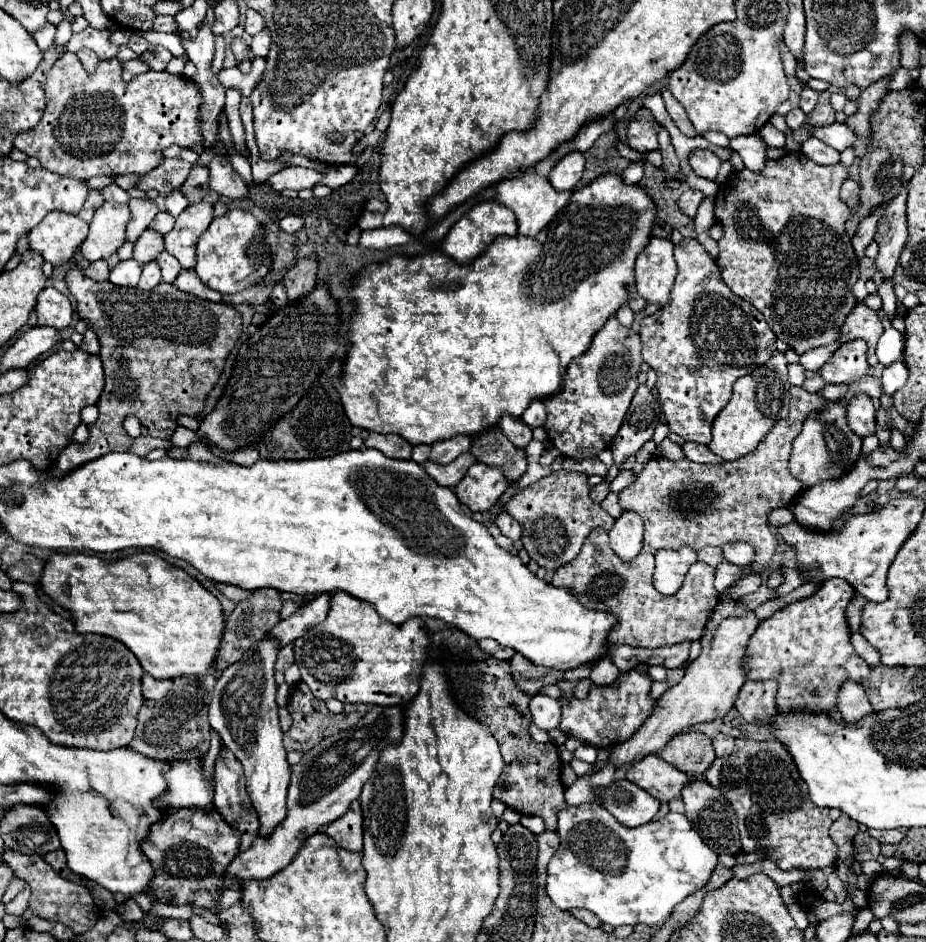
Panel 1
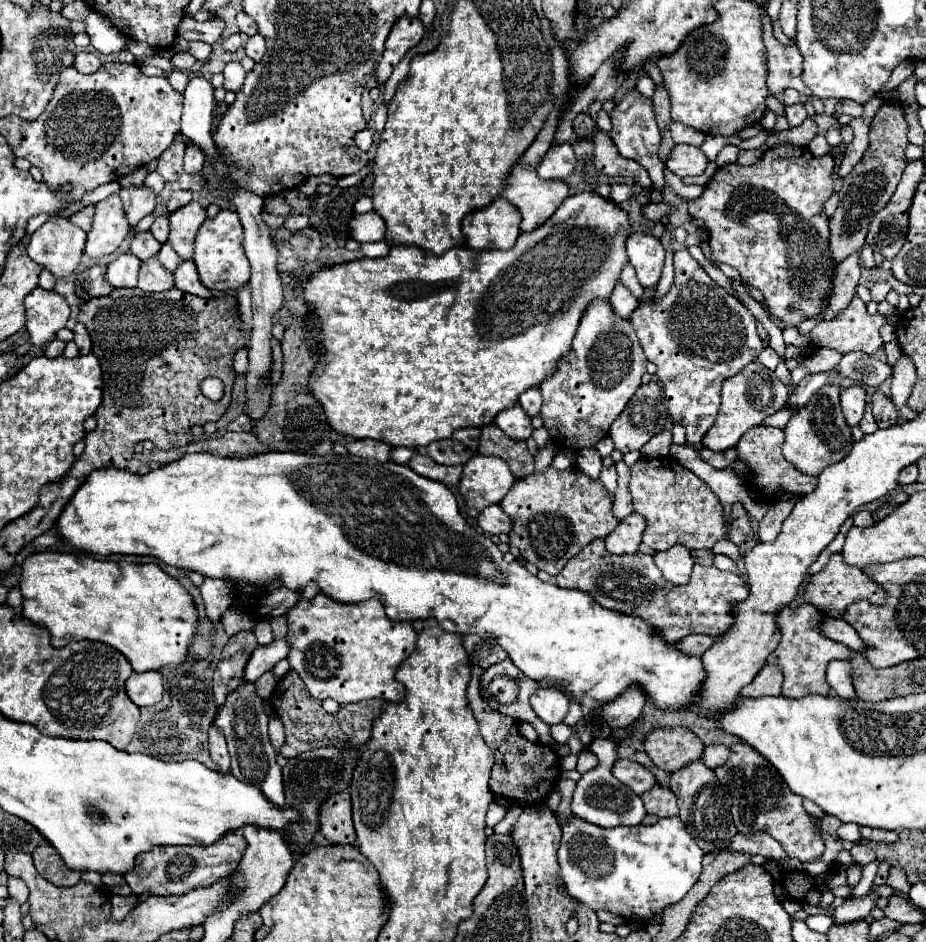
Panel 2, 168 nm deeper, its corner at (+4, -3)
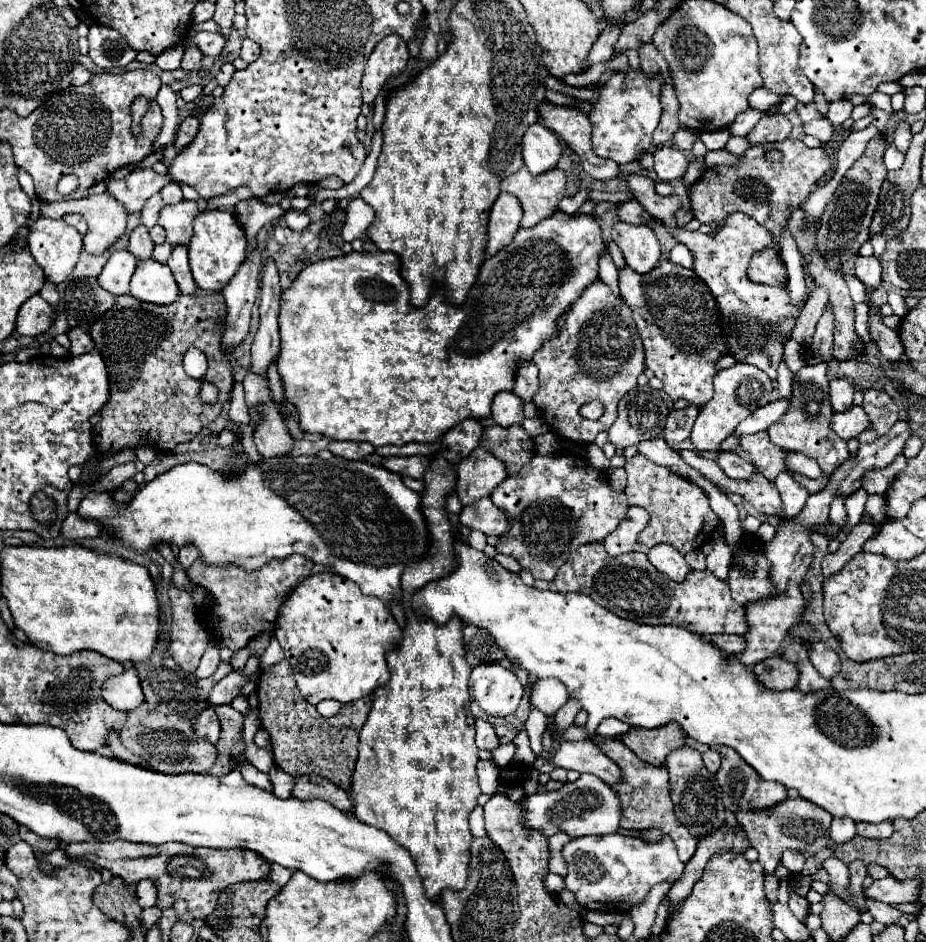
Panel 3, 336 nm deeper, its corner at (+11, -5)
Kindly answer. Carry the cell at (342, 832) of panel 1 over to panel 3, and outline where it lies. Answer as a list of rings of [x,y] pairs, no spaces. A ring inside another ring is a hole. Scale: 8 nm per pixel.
[[[303,775],[299,783],[293,789],[293,795],[301,801],[311,801],[311,799],[323,799],[337,807],[343,813],[349,813],[349,795],[347,791],[335,787],[331,781],[317,777],[317,775]]]

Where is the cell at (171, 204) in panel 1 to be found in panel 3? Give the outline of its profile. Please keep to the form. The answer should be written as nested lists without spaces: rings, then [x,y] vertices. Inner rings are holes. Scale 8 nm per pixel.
[[[167,183],[163,189],[161,189],[161,197],[165,201],[165,205],[175,205],[179,201],[183,201],[183,193],[179,189],[177,183]]]

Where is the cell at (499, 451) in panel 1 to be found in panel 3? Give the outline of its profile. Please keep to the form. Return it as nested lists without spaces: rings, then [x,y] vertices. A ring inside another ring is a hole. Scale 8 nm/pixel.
[[[499,425],[485,427],[479,445],[501,459],[507,465],[509,475],[519,473],[521,467],[529,463],[535,453],[535,443],[521,425],[513,425],[507,429]]]

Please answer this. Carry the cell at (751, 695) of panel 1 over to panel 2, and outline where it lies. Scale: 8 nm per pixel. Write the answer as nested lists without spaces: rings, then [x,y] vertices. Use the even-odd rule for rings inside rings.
[[[764,665],[762,671],[754,677],[750,685],[742,689],[744,697],[764,697],[764,695],[780,695],[782,691],[782,671],[776,665]]]

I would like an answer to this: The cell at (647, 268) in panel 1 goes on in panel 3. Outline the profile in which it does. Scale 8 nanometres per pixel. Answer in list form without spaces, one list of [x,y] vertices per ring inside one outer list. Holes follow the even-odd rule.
[[[615,223],[613,241],[623,251],[627,265],[637,273],[649,273],[657,267],[661,249],[655,233],[649,227]]]

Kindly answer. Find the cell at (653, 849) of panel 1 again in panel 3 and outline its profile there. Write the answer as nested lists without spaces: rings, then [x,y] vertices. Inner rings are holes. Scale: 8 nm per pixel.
[[[591,835],[569,839],[563,847],[567,863],[565,889],[575,893],[575,899],[582,907],[609,913],[627,913],[631,907],[643,903],[651,887],[657,883],[675,883],[683,877],[685,863],[675,851],[669,835],[659,841],[645,841],[643,837],[627,835]]]

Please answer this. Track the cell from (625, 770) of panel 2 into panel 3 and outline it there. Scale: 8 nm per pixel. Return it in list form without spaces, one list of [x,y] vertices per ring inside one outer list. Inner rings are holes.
[[[591,737],[583,741],[563,741],[551,759],[535,759],[533,765],[539,773],[551,773],[553,767],[563,767],[575,769],[579,773],[597,775],[609,785],[621,781],[621,771],[617,763],[613,763]]]

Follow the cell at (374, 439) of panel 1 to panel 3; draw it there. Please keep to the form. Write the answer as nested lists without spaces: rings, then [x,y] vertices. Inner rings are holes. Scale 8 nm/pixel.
[[[331,441],[329,451],[343,459],[361,461],[361,459],[369,457],[375,451],[375,447],[371,443],[357,443],[357,441]]]

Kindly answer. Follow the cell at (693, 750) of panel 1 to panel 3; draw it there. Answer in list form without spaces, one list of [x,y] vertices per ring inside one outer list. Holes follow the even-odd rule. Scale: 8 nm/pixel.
[[[667,723],[659,729],[633,727],[625,735],[621,735],[621,741],[631,751],[635,751],[635,755],[639,759],[643,759],[645,763],[651,763],[655,767],[663,765],[671,751],[685,747],[685,737],[677,723]]]

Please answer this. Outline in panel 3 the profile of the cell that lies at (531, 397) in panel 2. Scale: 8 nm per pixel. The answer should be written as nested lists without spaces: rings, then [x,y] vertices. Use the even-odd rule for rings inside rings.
[[[533,361],[523,365],[523,367],[519,367],[513,393],[517,397],[521,397],[525,403],[531,403],[533,397],[535,397],[537,387],[539,387],[539,377],[537,377],[537,367],[533,365]]]

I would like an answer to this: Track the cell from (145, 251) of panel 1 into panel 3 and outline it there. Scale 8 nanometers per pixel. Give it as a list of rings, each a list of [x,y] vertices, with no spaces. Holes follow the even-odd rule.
[[[139,225],[133,233],[131,233],[131,237],[129,237],[129,251],[137,257],[137,259],[149,259],[151,257],[151,251],[153,251],[153,247],[155,247],[155,243],[151,241],[151,237],[149,237],[149,231],[143,227],[143,225]]]

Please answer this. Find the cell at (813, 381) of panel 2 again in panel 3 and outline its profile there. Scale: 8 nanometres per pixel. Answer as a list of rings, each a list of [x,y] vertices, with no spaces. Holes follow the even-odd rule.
[[[789,397],[787,399],[777,399],[771,401],[763,407],[759,407],[755,413],[751,413],[737,429],[737,435],[747,435],[747,433],[759,433],[759,431],[767,431],[767,427],[771,427],[773,423],[777,423],[783,417],[783,411],[787,411],[789,407]]]

